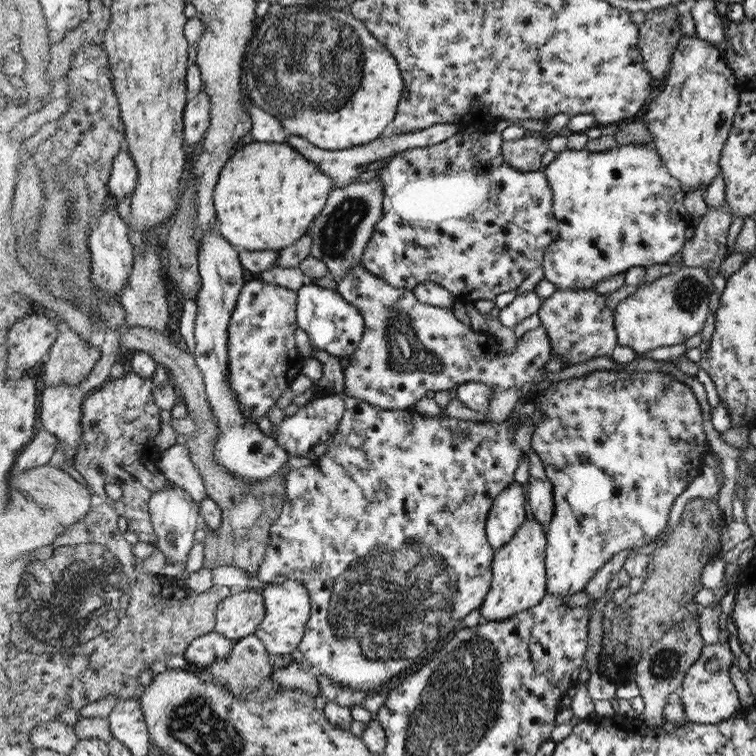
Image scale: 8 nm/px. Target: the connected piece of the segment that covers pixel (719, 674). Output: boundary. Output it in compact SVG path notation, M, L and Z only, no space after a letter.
M711 643L702 647L696 662L688 668L679 695L686 711L685 719L698 724L718 724L728 720L740 706L738 694L730 680L730 648L728 643Z

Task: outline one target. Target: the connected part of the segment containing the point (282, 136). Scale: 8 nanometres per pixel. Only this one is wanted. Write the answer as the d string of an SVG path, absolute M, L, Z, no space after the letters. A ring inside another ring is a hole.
M253 102L250 111L253 116L252 138L256 142L286 142L288 133L283 123L274 114L266 111L257 102Z

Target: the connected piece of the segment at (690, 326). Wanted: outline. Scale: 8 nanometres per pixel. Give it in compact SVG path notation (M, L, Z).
M684 266L654 282L631 290L614 309L617 344L634 349L638 356L660 346L674 346L702 332L708 318L708 294L714 292L704 268Z

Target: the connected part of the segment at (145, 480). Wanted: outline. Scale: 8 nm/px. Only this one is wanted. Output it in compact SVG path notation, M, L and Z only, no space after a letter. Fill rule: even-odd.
M132 371L110 380L92 392L83 404L84 444L75 464L75 469L97 494L116 508L122 519L129 520L128 529L131 532L144 542L157 544L160 543L160 536L153 524L149 502L156 492L177 485L156 466L160 458L156 438L162 432L162 409L156 401L154 379ZM108 484L120 486L125 491L121 499L112 500L106 495Z

